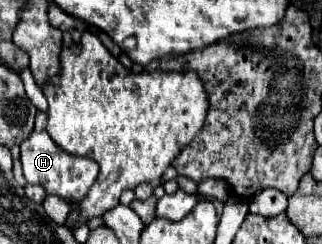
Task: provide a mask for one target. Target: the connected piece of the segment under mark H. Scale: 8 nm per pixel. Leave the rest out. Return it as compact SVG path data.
M37 112L33 132L29 134L27 140L21 142L21 164L23 164L25 180L29 184L39 184L45 188L47 194L57 194L61 198L73 200L75 204L81 202L81 198L85 198L85 194L89 192L89 186L97 180L97 174L99 174L99 166L95 160L73 156L61 150L51 140L51 136L47 134L47 126L45 126L45 112Z

